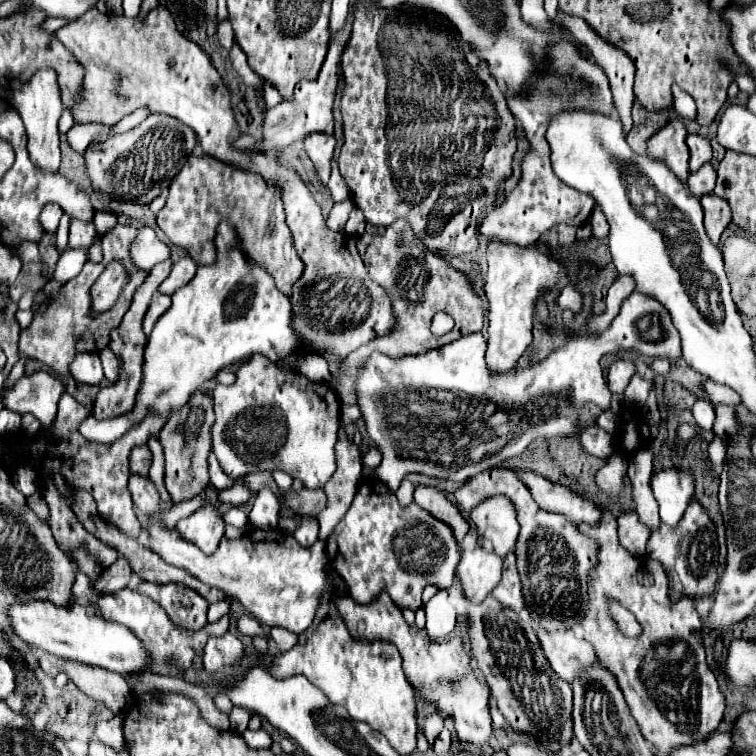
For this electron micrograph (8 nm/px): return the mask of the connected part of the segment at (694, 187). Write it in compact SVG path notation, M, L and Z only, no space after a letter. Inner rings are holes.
M705 164L705 166L701 166L697 172L689 174L687 186L689 186L689 190L691 190L697 198L701 198L701 196L705 196L705 194L711 194L713 188L715 188L715 170L713 170L713 166L711 166L711 164Z

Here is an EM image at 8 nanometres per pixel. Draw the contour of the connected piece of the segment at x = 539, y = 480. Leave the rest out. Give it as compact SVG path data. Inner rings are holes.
M513 468L517 476L529 486L529 492L533 494L535 502L551 512L561 512L569 522L587 522L591 526L597 526L599 522L599 506L595 506L589 500L581 500L575 496L569 488L561 484L553 484L549 478L535 474L527 468Z

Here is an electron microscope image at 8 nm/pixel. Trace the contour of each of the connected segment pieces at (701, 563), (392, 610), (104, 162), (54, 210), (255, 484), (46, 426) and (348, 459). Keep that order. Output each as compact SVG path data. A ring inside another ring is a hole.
M691 500L677 528L661 524L659 530L651 532L651 538L647 542L647 556L659 560L665 566L665 572L669 576L669 598L705 598L715 592L715 584L719 578L717 536L707 510L697 500Z
M383 592L369 604L359 604L349 596L337 594L337 610L345 618L345 624L349 632L355 638L365 638L365 640L389 640L391 644L397 646L397 650L403 656L403 668L409 678L409 682L417 688L419 698L433 702L439 710L445 710L451 714L455 722L455 730L459 738L467 742L481 744L485 742L491 732L491 714L489 714L489 688L481 686L479 680L475 678L469 662L471 654L467 654L461 646L461 638L451 634L443 642L431 642L425 630L417 630L415 626L409 626L401 610L393 604L393 600Z
M149 116L143 124L127 134L109 138L103 144L89 146L85 152L87 174L93 186L107 192L113 200L131 204L151 204L173 180L177 170L185 164L185 158L193 152L197 136L189 126L169 116Z
M47 204L41 212L41 228L45 232L55 232L57 226L59 226L59 218L63 216L63 210L61 206L57 204Z
M255 472L255 474L247 474L247 476L245 476L245 480L249 482L249 486L251 486L253 490L259 490L261 486L269 484L269 486L271 486L271 490L273 490L275 494L279 492L279 488L277 488L277 484L275 484L275 480L273 480L273 476L271 476L269 472Z
M35 372L31 376L23 376L19 378L13 388L5 390L5 394L1 394L3 398L3 408L17 412L17 414L33 414L41 424L43 430L47 432L47 436L53 436L53 422L55 422L55 414L57 414L57 402L59 396L65 392L65 382L57 380L53 374L47 372Z
M343 426L339 428L335 454L337 454L337 470L331 476L331 480L325 484L327 506L325 510L321 510L321 514L317 514L321 522L319 540L327 540L327 536L333 532L337 522L341 522L341 518L347 514L363 474L359 448L347 440Z

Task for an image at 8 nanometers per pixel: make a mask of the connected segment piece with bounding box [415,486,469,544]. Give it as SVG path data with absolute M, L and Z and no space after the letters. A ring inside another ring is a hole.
M417 486L415 488L415 502L421 508L425 508L429 514L433 514L437 520L445 522L453 530L457 544L461 544L463 536L469 530L469 524L461 516L461 512L457 510L457 506L453 502L449 502L443 492L439 492L437 488L431 488L431 486Z

